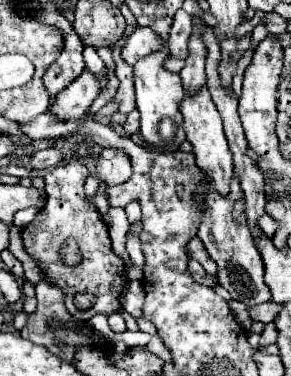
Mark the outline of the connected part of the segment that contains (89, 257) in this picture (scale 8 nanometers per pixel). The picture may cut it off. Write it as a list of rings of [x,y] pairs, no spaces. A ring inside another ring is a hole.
[[[71,161],[67,165],[59,165],[59,167],[53,167],[51,171],[47,171],[47,175],[44,177],[47,203],[35,215],[35,219],[21,229],[25,251],[39,263],[45,277],[65,291],[67,311],[75,319],[81,319],[81,321],[91,319],[95,313],[105,313],[105,315],[117,313],[121,307],[119,297],[127,285],[125,265],[111,249],[107,225],[103,223],[97,207],[89,205],[85,201],[83,185],[85,185],[87,177],[89,177],[87,167],[77,163],[77,161]],[[67,239],[75,239],[79,253],[83,255],[77,265],[65,265],[61,261],[61,245]],[[89,291],[95,295],[95,303],[89,311],[81,311],[73,303],[71,295],[89,293]]]

